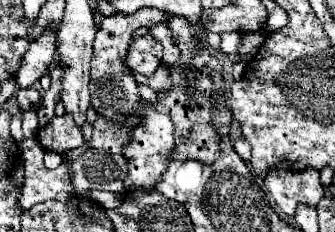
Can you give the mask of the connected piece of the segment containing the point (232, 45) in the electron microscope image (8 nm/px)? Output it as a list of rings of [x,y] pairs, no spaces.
[[[222,33],[220,35],[220,53],[236,53],[240,47],[238,33]]]

